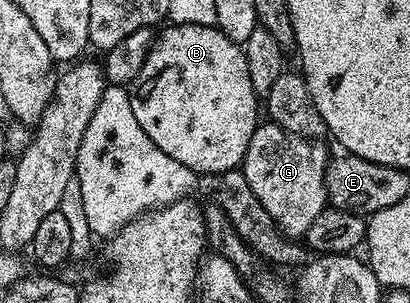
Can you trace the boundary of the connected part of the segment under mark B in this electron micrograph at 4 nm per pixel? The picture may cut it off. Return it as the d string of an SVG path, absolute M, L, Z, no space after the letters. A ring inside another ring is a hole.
M169 24L162 34L156 35L149 49L149 54L131 86L129 103L135 120L179 164L193 171L198 176L214 174L220 176L229 170L236 170L245 161L247 144L256 132L257 102L259 95L251 84L251 72L247 72L247 60L244 49L231 41L216 25L200 26L199 24Z

